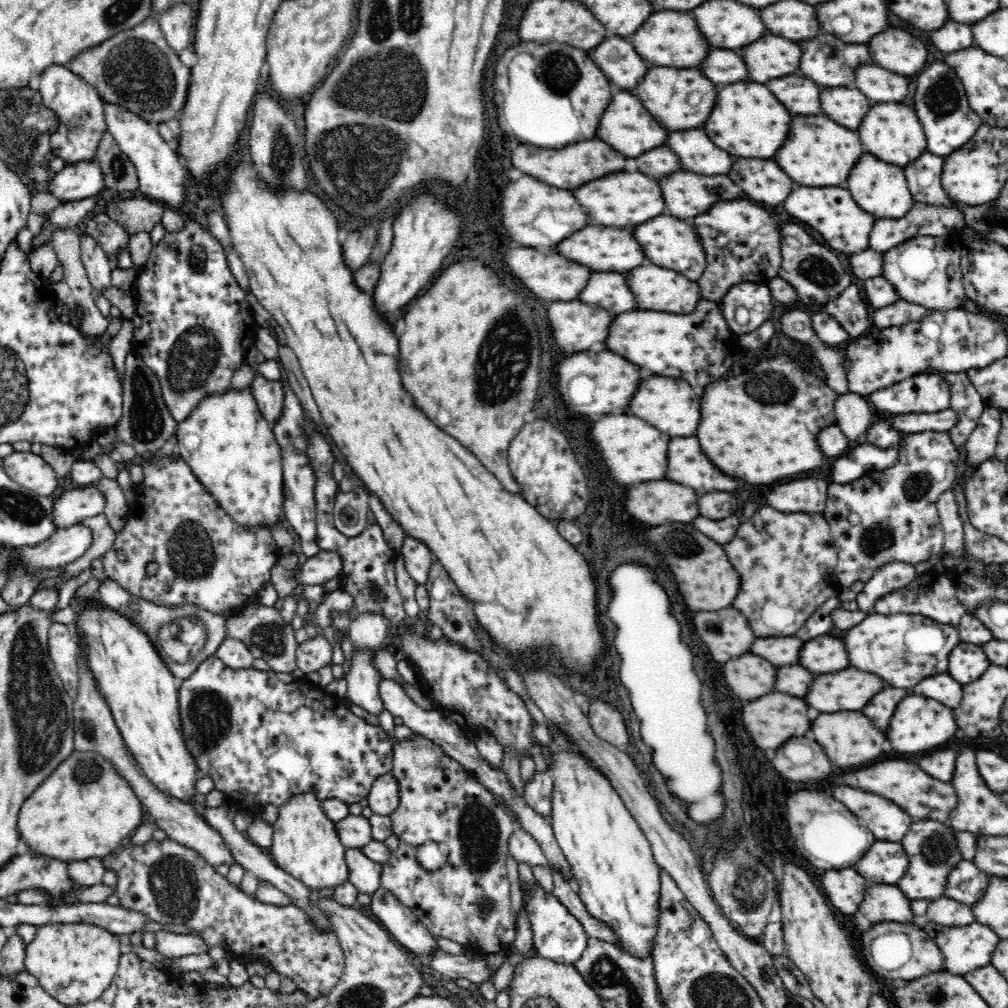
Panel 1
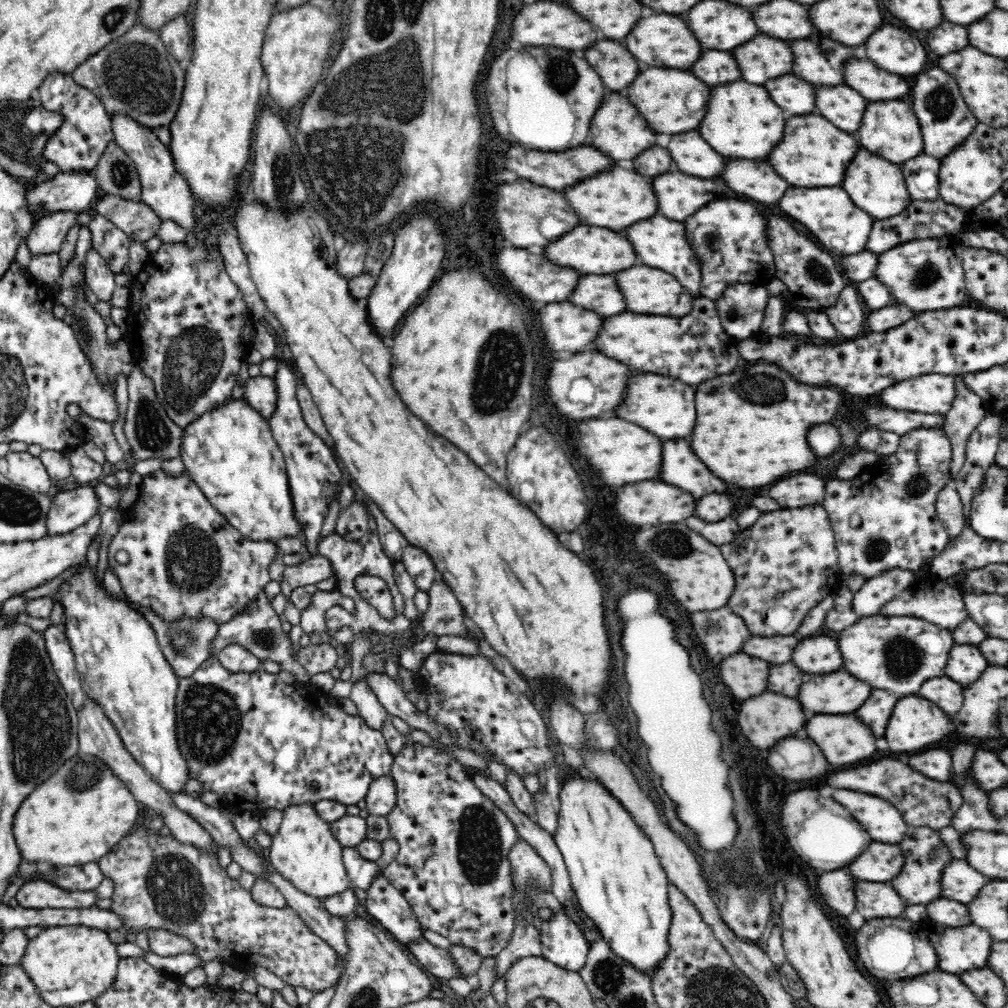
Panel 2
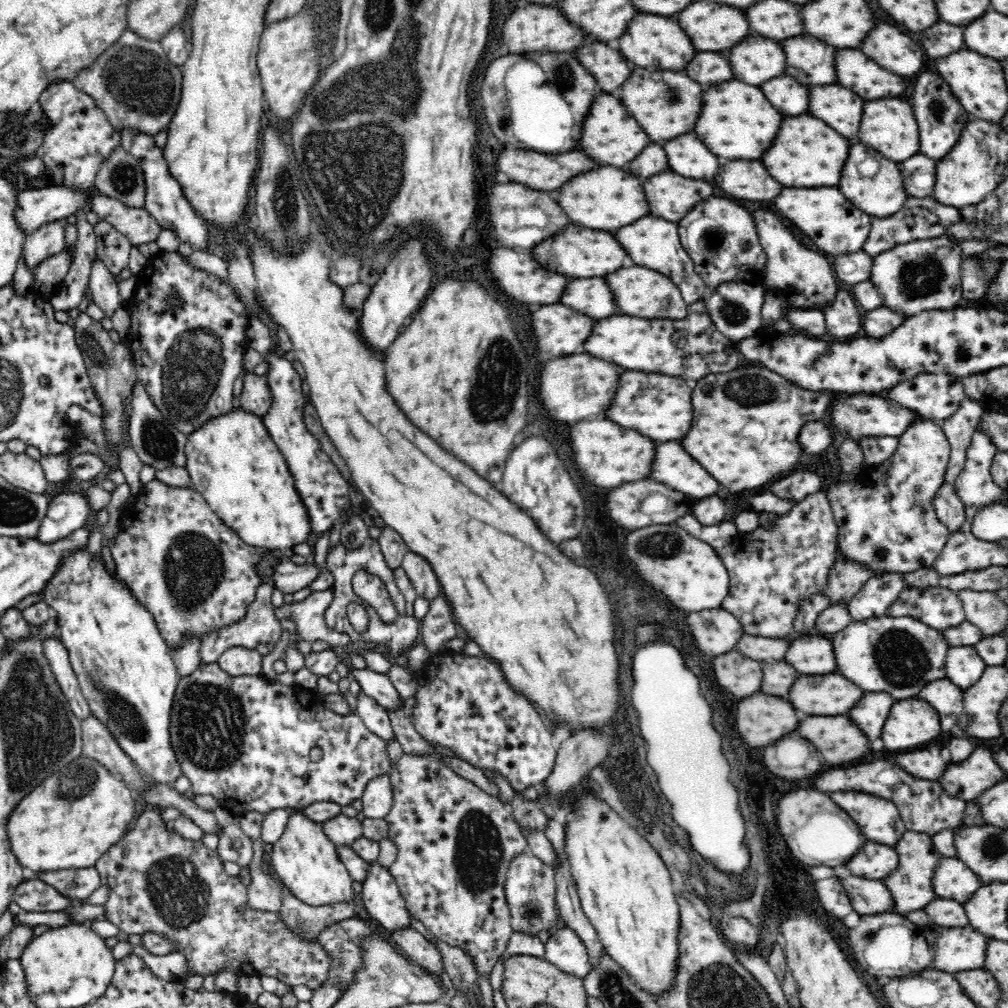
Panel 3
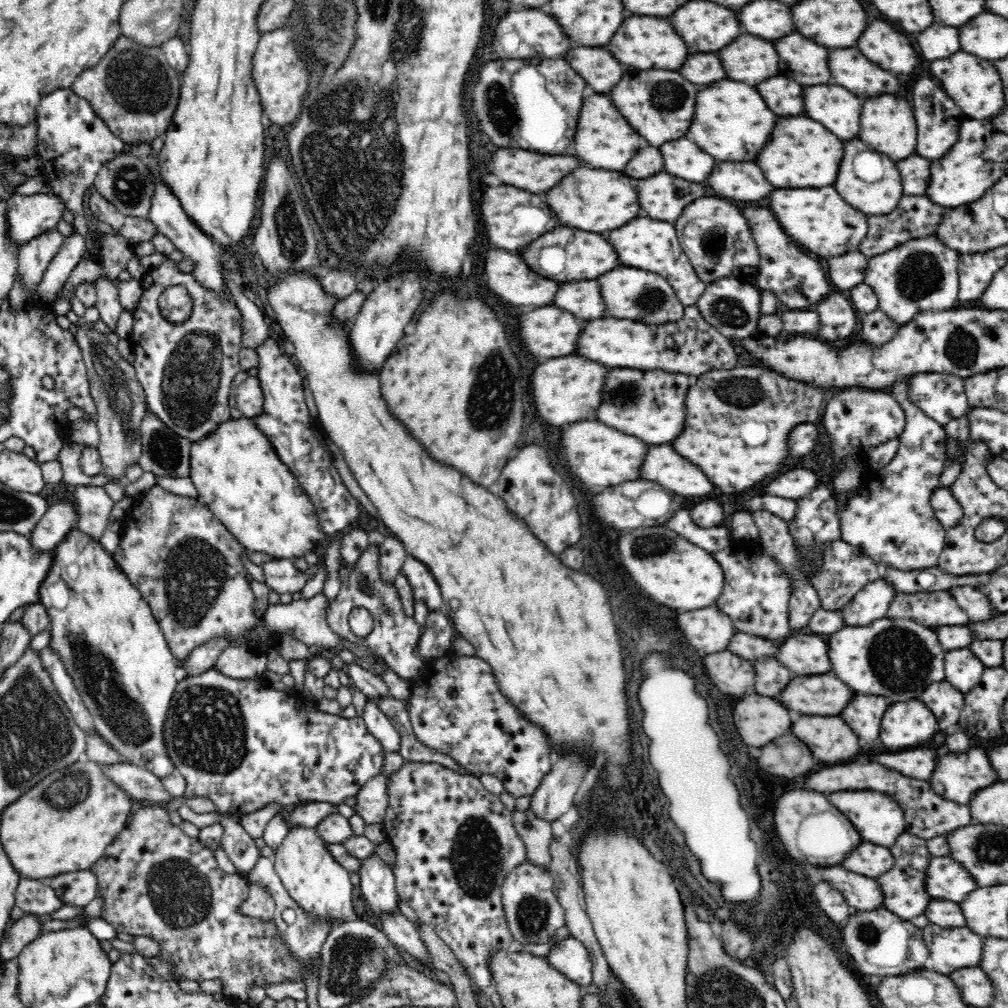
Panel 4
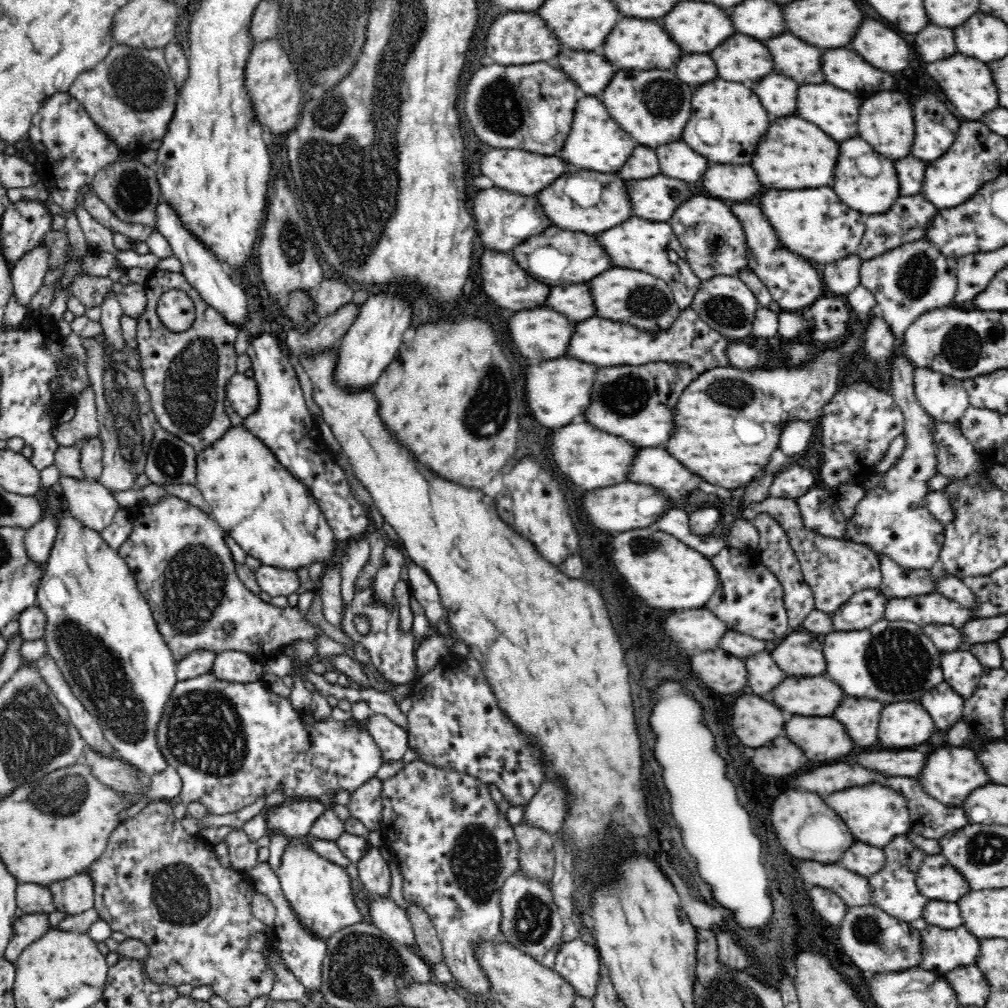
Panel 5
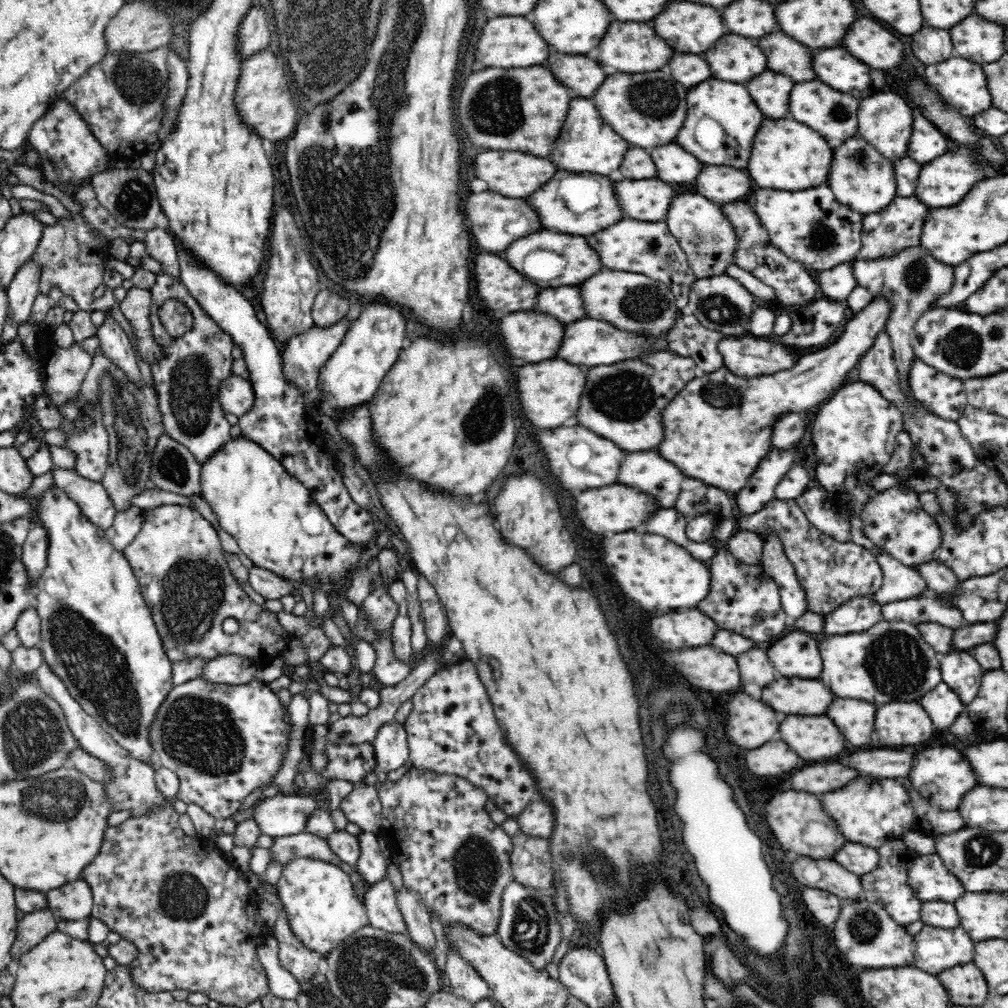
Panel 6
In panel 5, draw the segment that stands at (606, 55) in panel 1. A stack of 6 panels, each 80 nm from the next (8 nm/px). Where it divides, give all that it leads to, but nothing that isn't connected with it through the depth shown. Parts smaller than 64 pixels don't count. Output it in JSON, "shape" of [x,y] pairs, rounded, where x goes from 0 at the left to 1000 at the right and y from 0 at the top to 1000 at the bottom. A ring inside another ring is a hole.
{"shape":[[[558,48],[554,52],[554,65],[558,71],[562,71],[564,79],[571,81],[574,90],[583,95],[597,93],[597,87],[603,85],[605,75],[609,75],[603,60],[589,52],[571,52]]]}

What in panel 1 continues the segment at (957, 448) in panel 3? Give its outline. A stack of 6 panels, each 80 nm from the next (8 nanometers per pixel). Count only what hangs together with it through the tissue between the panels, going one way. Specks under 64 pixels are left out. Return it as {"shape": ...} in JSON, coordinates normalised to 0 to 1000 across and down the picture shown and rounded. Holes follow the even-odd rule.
{"shape":[[[938,369],[935,371],[942,384],[943,406],[948,409],[948,421],[940,429],[950,447],[954,447],[950,454],[950,464],[956,462],[956,440],[970,423],[972,412],[977,406],[974,393],[962,380],[958,371],[959,369]]]}

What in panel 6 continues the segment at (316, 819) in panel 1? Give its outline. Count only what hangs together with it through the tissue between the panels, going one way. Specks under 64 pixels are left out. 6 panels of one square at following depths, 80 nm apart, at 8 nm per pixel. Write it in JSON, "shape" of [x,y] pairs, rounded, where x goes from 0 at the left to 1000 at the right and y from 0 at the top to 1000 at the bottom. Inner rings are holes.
{"shape":[[[295,851],[281,859],[275,875],[286,918],[294,932],[308,943],[324,948],[357,921],[367,918],[361,896],[353,889],[351,877],[335,858],[308,851]]]}

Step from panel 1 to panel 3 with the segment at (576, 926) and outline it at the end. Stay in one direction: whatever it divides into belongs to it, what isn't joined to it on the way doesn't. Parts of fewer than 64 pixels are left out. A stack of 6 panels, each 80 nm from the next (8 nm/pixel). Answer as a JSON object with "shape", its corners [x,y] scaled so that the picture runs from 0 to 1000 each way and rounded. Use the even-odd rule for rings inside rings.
{"shape":[[[563,918],[550,922],[541,930],[539,950],[558,964],[577,972],[586,963],[581,939]]]}

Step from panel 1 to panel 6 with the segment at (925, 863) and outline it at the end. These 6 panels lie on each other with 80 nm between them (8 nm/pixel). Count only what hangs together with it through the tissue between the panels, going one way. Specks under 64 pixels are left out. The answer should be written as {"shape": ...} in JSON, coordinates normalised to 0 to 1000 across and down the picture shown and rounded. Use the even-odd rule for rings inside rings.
{"shape":[[[895,831],[887,832],[877,836],[870,842],[872,845],[872,857],[859,867],[853,868],[856,890],[861,895],[871,896],[893,919],[901,918],[914,913],[915,894],[907,889],[905,882],[901,880],[901,861],[905,859],[905,854],[911,851],[911,847],[903,844]]]}

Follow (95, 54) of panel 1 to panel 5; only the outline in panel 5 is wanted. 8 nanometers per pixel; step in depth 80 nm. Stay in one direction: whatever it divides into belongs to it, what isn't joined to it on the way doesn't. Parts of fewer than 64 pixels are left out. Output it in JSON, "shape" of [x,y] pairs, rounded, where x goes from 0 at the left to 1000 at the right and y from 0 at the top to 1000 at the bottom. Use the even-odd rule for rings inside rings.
{"shape":[[[115,44],[93,67],[77,75],[67,93],[81,103],[96,127],[118,145],[120,153],[130,157],[148,149],[153,139],[162,139],[177,95],[162,48],[140,49]]]}

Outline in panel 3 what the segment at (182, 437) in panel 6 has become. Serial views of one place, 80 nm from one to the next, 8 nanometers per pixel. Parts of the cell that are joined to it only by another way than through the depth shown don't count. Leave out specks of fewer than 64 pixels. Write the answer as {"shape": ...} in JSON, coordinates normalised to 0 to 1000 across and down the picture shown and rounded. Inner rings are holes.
{"shape":[[[176,249],[165,251],[160,250],[156,254],[149,257],[151,261],[151,272],[147,276],[140,278],[139,287],[133,292],[131,296],[131,302],[125,304],[125,307],[130,312],[130,327],[128,332],[124,335],[124,340],[130,347],[133,355],[133,361],[135,361],[135,373],[136,377],[143,382],[145,390],[151,396],[151,400],[155,402],[155,406],[161,410],[161,413],[165,417],[169,418],[175,426],[179,426],[179,429],[183,430],[186,434],[194,426],[200,425],[208,416],[213,416],[217,413],[222,413],[230,408],[230,385],[231,381],[234,379],[234,375],[238,373],[241,369],[240,357],[242,355],[243,347],[247,344],[245,339],[245,325],[246,325],[246,313],[244,313],[244,307],[242,307],[242,301],[234,295],[234,291],[230,289],[230,285],[226,281],[222,281],[214,275],[203,268],[194,267],[187,261],[187,257],[179,255]],[[171,290],[176,290],[180,296],[182,296],[182,305],[173,309],[167,301],[165,301],[165,294],[171,292]]]}

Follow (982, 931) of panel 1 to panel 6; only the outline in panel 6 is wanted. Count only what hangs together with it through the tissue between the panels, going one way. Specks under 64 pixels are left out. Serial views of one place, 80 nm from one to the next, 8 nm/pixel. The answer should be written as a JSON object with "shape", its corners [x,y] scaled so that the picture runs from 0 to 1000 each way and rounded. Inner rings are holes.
{"shape":[[[917,918],[913,925],[906,929],[906,932],[907,958],[914,960],[917,964],[929,967],[941,960],[965,954],[967,935],[952,918],[941,922]]]}

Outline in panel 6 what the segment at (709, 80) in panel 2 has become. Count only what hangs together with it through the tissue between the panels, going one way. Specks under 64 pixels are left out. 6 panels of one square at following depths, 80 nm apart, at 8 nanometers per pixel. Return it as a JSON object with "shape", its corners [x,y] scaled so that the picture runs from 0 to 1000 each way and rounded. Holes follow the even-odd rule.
{"shape":[[[669,54],[663,63],[667,77],[671,77],[679,85],[690,85],[704,77],[702,63],[692,54]]]}

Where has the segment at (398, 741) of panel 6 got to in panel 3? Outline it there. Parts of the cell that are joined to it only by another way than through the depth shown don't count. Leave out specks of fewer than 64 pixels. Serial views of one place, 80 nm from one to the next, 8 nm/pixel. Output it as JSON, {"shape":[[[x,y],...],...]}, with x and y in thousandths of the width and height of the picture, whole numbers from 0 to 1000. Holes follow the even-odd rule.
{"shape":[[[361,686],[355,690],[354,704],[353,709],[360,714],[367,726],[379,732],[379,734],[383,735],[383,738],[393,735],[384,704],[374,698],[373,694],[364,690]]]}

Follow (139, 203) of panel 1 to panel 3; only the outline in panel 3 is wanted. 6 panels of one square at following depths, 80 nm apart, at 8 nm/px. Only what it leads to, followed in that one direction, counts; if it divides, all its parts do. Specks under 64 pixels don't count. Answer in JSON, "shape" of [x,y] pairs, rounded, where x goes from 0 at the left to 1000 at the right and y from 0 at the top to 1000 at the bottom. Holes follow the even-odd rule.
{"shape":[[[99,190],[89,198],[89,204],[133,244],[154,239],[159,233],[160,225],[144,206],[129,206]]]}

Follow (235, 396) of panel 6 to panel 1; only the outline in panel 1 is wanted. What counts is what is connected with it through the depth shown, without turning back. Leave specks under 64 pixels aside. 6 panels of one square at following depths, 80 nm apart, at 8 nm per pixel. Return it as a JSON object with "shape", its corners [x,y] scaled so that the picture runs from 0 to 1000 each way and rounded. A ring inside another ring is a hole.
{"shape":[[[254,371],[250,377],[248,390],[256,402],[256,407],[267,420],[273,420],[280,408],[282,388],[278,377],[266,377],[258,371]]]}

